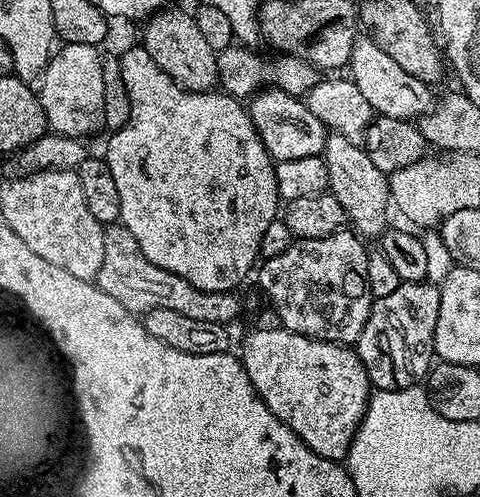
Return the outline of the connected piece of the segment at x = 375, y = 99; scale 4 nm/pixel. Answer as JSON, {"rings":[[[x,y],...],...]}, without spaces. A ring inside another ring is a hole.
{"rings":[[[367,37],[357,38],[350,60],[350,78],[362,89],[362,97],[370,101],[376,115],[385,115],[395,119],[419,121],[434,106],[433,88],[429,84],[418,81],[418,77],[410,77],[406,69],[402,69],[374,41]]]}

